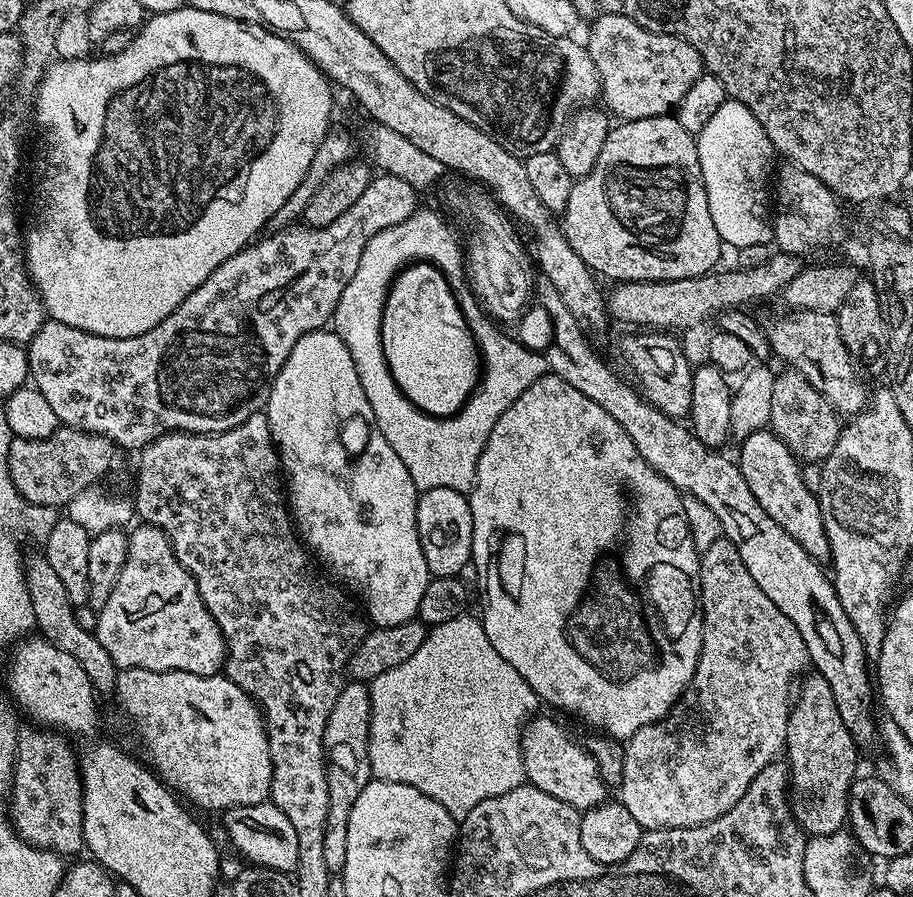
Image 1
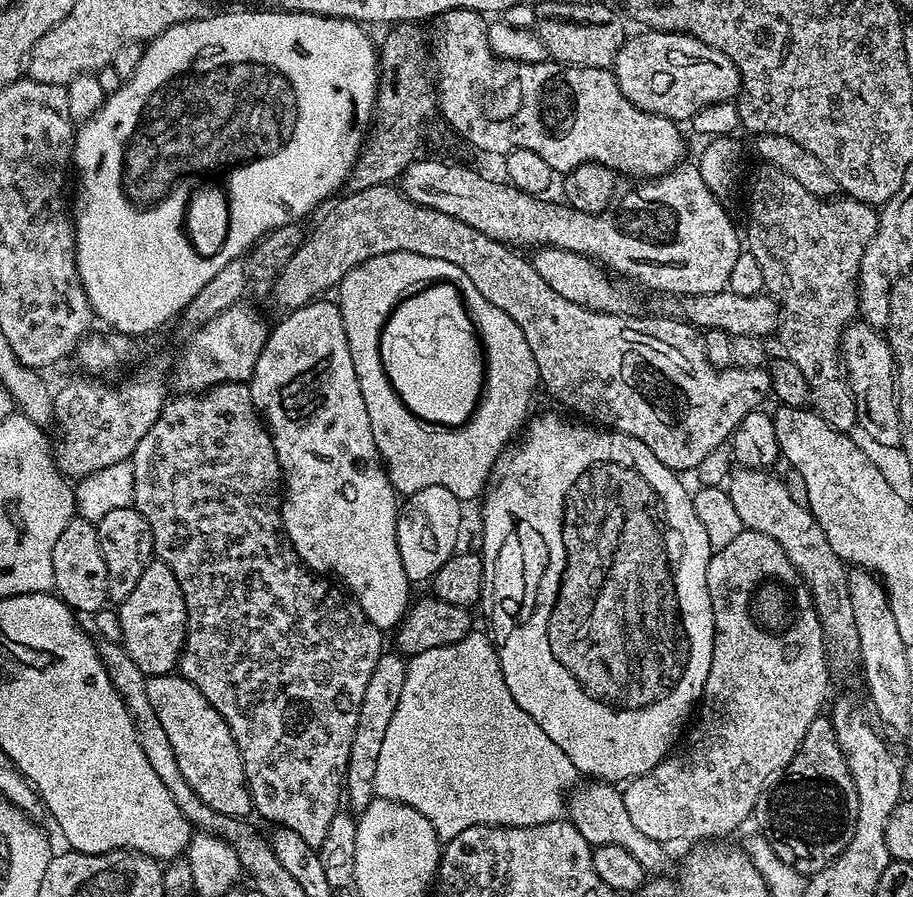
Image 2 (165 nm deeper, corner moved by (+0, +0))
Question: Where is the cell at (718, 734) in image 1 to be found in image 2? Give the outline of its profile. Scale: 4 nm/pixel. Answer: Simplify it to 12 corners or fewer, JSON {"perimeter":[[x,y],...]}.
{"perimeter":[[782,546],[706,570],[686,739],[622,788],[663,846],[758,805],[825,711],[822,622]]}

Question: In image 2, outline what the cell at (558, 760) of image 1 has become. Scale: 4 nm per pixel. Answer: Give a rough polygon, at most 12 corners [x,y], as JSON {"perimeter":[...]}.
{"perimeter":[[591,781],[568,798],[568,818],[590,846],[618,845],[646,872],[665,847],[635,829],[623,793]]}

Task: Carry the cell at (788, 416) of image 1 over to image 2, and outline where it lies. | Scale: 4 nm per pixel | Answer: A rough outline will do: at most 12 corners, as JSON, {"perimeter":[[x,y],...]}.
{"perimeter":[[765,163],[747,251],[780,305],[783,355],[834,430],[842,367],[880,217]]}

